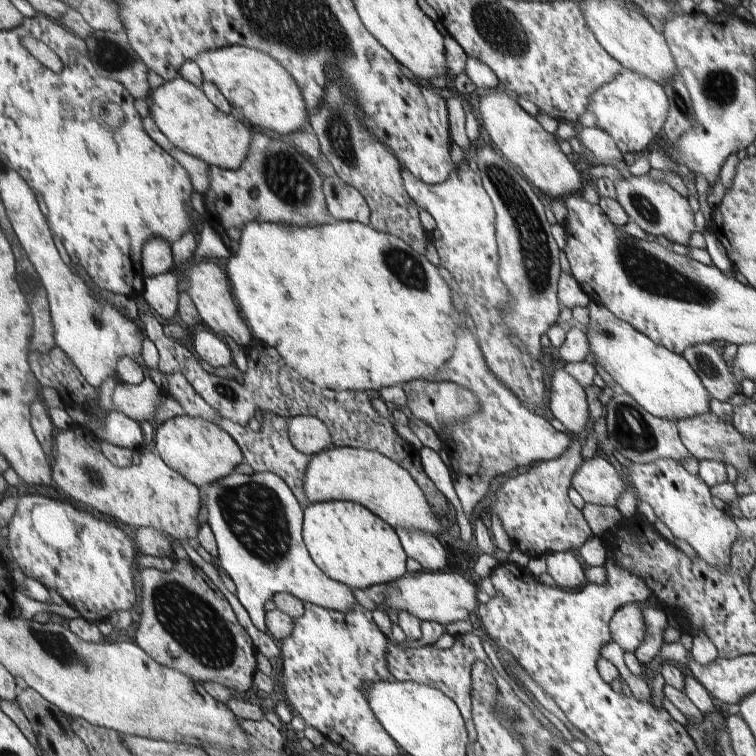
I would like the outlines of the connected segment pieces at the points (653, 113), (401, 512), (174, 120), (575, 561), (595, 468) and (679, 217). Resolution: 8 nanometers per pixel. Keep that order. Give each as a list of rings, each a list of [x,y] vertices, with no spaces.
[[[623,68],[614,80],[594,91],[589,110],[598,117],[596,127],[611,134],[623,153],[641,154],[656,136],[661,136],[662,127],[669,115],[669,100],[662,85]]]
[[[334,446],[312,456],[305,479],[305,493],[314,503],[339,500],[361,504],[394,528],[430,533],[436,538],[439,534],[448,542],[447,529],[443,531],[426,492],[405,468],[378,451]]]
[[[180,76],[152,89],[148,101],[150,116],[174,148],[202,159],[210,167],[235,171],[243,166],[253,142],[252,132],[231,113],[222,112],[202,88]]]
[[[570,551],[549,553],[546,562],[548,573],[562,588],[580,588],[589,580],[584,563]]]
[[[598,453],[579,466],[572,477],[572,487],[586,503],[616,507],[626,484],[609,459]]]
[[[649,173],[642,176],[626,176],[615,182],[616,200],[625,208],[631,221],[648,233],[651,238],[663,237],[689,247],[690,236],[695,232],[694,213],[688,199],[674,190],[668,183],[650,178]]]

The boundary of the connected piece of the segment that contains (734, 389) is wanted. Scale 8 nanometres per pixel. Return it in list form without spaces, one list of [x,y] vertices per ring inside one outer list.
[[[694,345],[688,347],[681,355],[698,373],[702,384],[716,400],[724,402],[738,393],[739,387],[734,373],[730,371],[717,346]]]

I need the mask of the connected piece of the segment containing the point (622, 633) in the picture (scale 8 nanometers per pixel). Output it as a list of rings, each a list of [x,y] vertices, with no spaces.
[[[637,603],[622,605],[610,619],[611,640],[616,641],[625,652],[635,652],[645,639],[647,628],[643,610]]]

